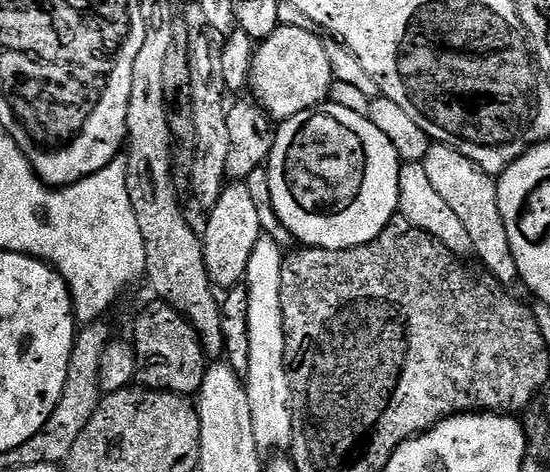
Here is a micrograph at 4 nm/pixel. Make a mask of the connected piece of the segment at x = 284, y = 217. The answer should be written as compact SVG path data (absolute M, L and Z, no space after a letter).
M322 103L315 105L311 109L301 111L300 114L293 115L287 121L282 122L275 130L275 142L273 143L271 154L266 159L265 168L269 175L269 195L273 199L273 211L277 211L277 219L291 233L296 242L307 247L317 249L358 249L361 245L368 245L385 227L396 220L399 211L399 171L401 162L393 143L389 143L378 127L373 127L370 117L363 116L347 107L341 107L332 103Z

